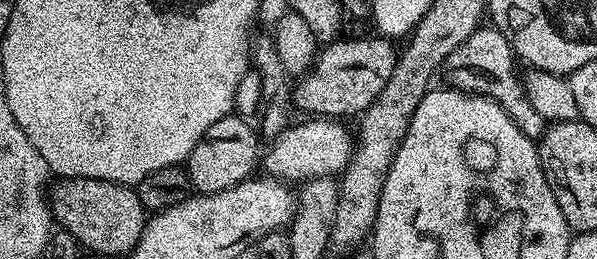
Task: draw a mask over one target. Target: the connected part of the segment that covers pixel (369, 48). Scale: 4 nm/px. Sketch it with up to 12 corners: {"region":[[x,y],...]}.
{"region":[[389,38],[333,40],[295,86],[328,119],[364,114],[394,75]]}

